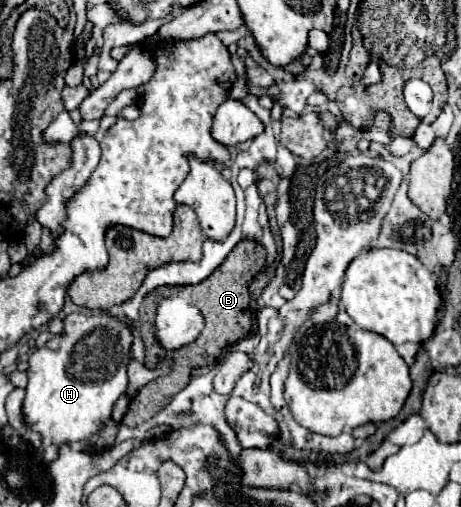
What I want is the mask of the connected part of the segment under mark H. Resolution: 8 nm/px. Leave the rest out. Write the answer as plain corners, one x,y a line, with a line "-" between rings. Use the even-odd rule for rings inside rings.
72,312
64,318
64,332
52,336
52,340
48,340
42,348
36,348
30,354
24,416
28,426
40,432
44,446
48,446
48,450
44,450
44,454
38,456
40,460
56,458
56,446
60,442
84,440
94,432
98,432
110,420
114,402
122,394
126,394
126,386
128,386
126,368
132,358
132,342
134,342
134,334
120,318
108,316
106,312
98,316

